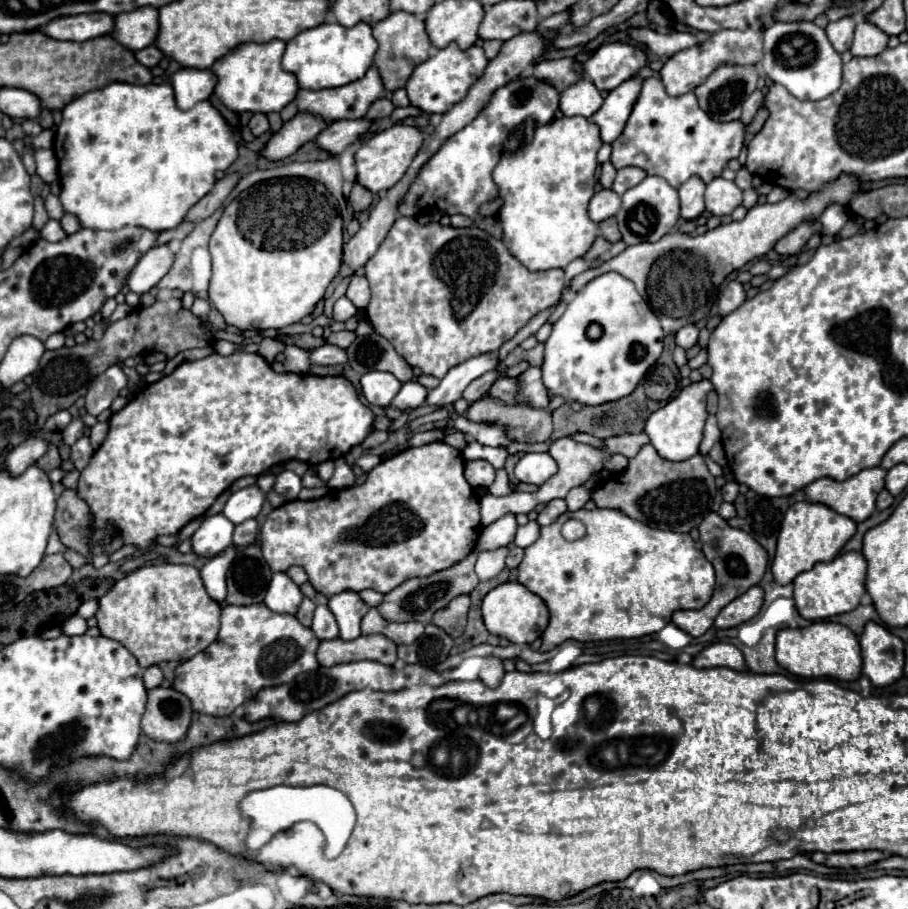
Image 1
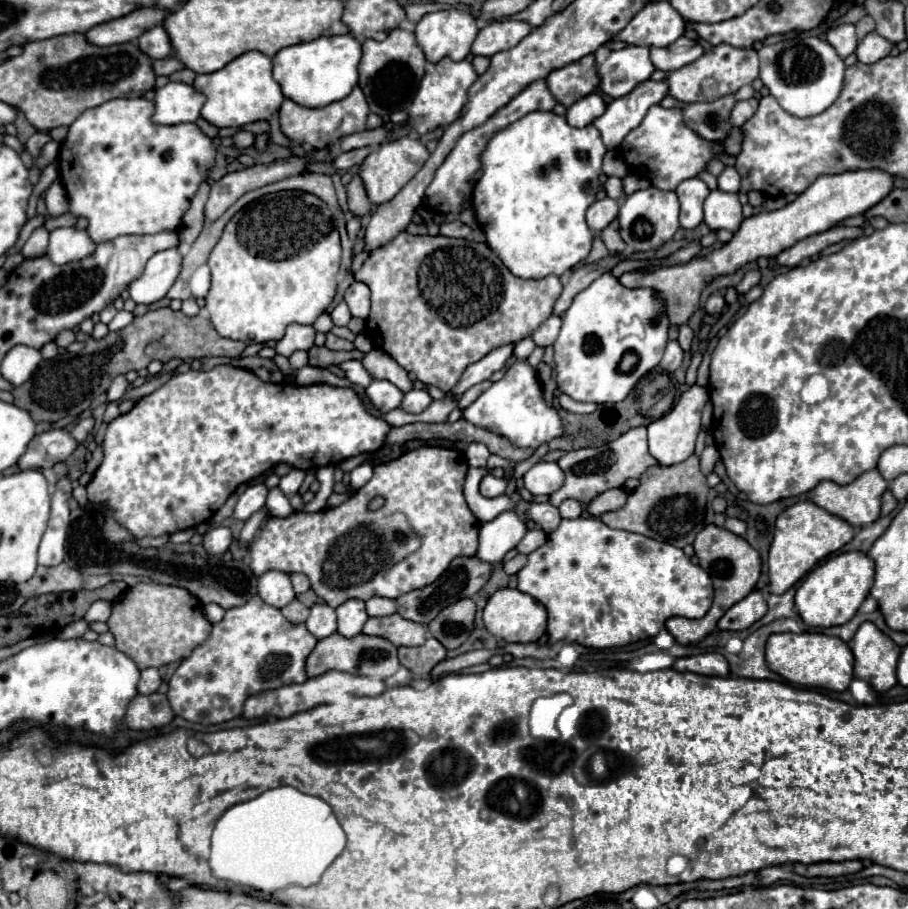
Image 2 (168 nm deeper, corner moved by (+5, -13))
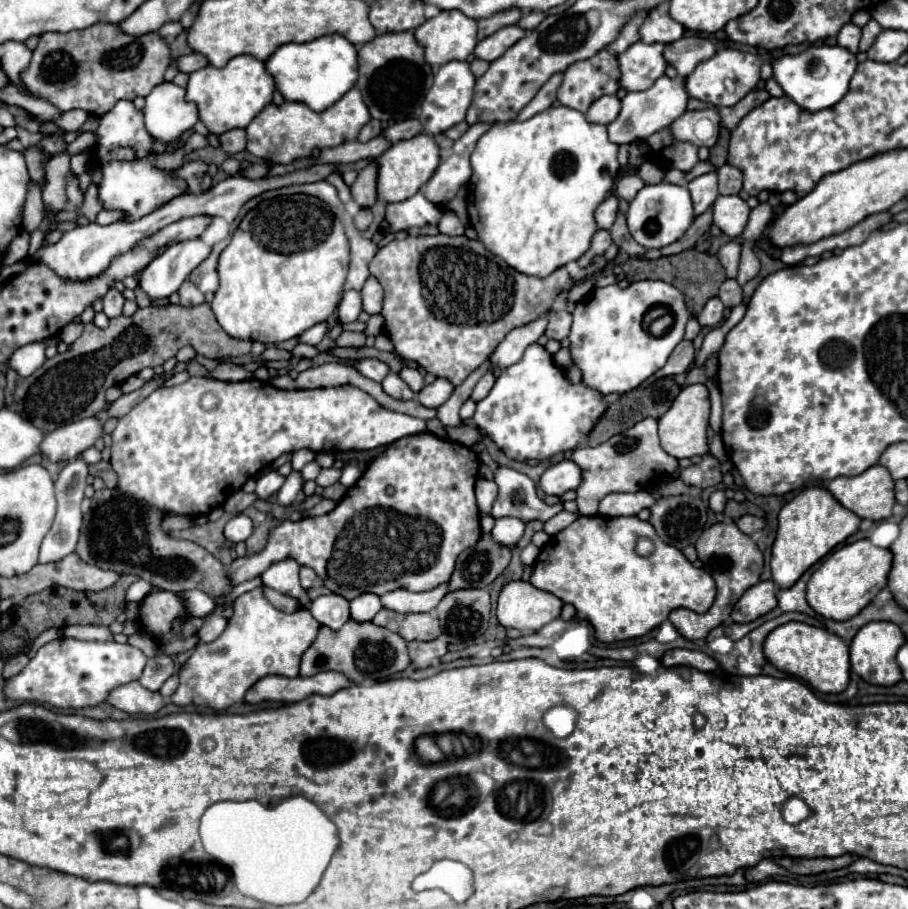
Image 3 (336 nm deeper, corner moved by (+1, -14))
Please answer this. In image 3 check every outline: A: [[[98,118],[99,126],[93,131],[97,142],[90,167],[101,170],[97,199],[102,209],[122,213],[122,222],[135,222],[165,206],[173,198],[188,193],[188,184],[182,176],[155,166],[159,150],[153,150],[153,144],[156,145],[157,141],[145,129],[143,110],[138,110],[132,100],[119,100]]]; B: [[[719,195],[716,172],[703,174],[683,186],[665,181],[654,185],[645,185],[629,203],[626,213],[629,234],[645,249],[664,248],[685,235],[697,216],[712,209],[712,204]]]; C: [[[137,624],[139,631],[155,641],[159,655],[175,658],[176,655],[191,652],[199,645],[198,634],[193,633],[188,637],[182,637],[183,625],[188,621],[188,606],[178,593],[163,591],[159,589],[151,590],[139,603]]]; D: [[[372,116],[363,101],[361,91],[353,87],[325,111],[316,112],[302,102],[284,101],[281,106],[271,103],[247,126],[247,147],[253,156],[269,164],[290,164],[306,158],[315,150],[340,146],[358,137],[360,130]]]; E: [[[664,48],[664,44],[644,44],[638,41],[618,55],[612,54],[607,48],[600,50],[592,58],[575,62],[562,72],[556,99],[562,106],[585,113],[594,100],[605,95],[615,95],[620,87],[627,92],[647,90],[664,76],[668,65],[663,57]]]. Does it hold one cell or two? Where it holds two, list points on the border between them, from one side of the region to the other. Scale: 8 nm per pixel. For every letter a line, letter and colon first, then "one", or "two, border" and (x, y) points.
A: one
B: two, border (686, 185), (691, 201), (695, 217)
C: one
D: one
E: two, border (616, 55), (617, 68), (619, 70), (618, 83), (620, 86)

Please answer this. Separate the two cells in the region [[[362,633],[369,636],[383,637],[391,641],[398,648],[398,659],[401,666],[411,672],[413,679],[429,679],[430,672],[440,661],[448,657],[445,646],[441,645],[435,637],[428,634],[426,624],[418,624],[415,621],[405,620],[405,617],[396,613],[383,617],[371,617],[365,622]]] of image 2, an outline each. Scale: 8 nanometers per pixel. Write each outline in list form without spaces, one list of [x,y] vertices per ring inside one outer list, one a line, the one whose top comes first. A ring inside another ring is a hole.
[[[396,613],[383,617],[371,617],[365,622],[362,633],[369,636],[383,637],[391,641],[396,647],[417,647],[428,639],[426,624],[405,620],[405,617]]]
[[[430,635],[423,645],[398,647],[398,659],[401,666],[407,668],[415,680],[429,679],[433,667],[446,657],[448,652],[445,646]]]

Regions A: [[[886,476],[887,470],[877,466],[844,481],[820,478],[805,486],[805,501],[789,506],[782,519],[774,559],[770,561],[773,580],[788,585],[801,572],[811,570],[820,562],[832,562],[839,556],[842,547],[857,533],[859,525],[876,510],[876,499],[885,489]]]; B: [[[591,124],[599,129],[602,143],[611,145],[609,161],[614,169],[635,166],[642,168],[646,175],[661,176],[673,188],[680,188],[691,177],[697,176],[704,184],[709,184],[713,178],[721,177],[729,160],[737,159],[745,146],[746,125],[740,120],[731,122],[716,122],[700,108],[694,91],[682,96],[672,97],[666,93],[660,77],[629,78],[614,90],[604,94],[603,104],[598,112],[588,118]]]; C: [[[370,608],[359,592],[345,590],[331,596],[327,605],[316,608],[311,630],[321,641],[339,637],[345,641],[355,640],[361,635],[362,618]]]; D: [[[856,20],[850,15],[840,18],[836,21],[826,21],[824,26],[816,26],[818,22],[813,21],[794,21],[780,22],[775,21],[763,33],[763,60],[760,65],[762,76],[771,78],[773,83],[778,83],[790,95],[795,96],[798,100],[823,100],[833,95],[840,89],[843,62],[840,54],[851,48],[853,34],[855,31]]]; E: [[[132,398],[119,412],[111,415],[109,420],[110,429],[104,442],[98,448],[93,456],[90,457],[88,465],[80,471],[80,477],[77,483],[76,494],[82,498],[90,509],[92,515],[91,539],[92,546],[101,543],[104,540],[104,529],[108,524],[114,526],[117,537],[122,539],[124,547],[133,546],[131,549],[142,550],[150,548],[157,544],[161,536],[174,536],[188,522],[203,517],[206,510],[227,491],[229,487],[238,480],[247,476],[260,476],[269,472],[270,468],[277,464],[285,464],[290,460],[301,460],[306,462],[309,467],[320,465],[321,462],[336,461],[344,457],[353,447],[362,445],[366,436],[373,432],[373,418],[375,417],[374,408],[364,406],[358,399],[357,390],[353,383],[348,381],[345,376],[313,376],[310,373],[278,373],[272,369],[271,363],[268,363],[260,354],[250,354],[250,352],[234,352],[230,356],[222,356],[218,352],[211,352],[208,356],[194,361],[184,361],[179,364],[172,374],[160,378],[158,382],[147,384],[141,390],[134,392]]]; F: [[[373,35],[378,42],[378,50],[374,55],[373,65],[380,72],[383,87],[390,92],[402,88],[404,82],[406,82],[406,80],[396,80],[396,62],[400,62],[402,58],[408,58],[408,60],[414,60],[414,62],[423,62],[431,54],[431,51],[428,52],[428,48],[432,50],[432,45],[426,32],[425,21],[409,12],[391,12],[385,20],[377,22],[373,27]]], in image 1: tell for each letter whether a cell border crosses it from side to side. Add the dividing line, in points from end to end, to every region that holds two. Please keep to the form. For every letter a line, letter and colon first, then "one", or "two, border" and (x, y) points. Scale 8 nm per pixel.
A: two, border (805, 501), (824, 503), (835, 511), (851, 517), (859, 524)
B: two, border (643, 81), (622, 131), (611, 144)
C: two, border (327, 605), (337, 624), (339, 636)
D: two, border (824, 26), (827, 40), (839, 54)
E: one
F: one

